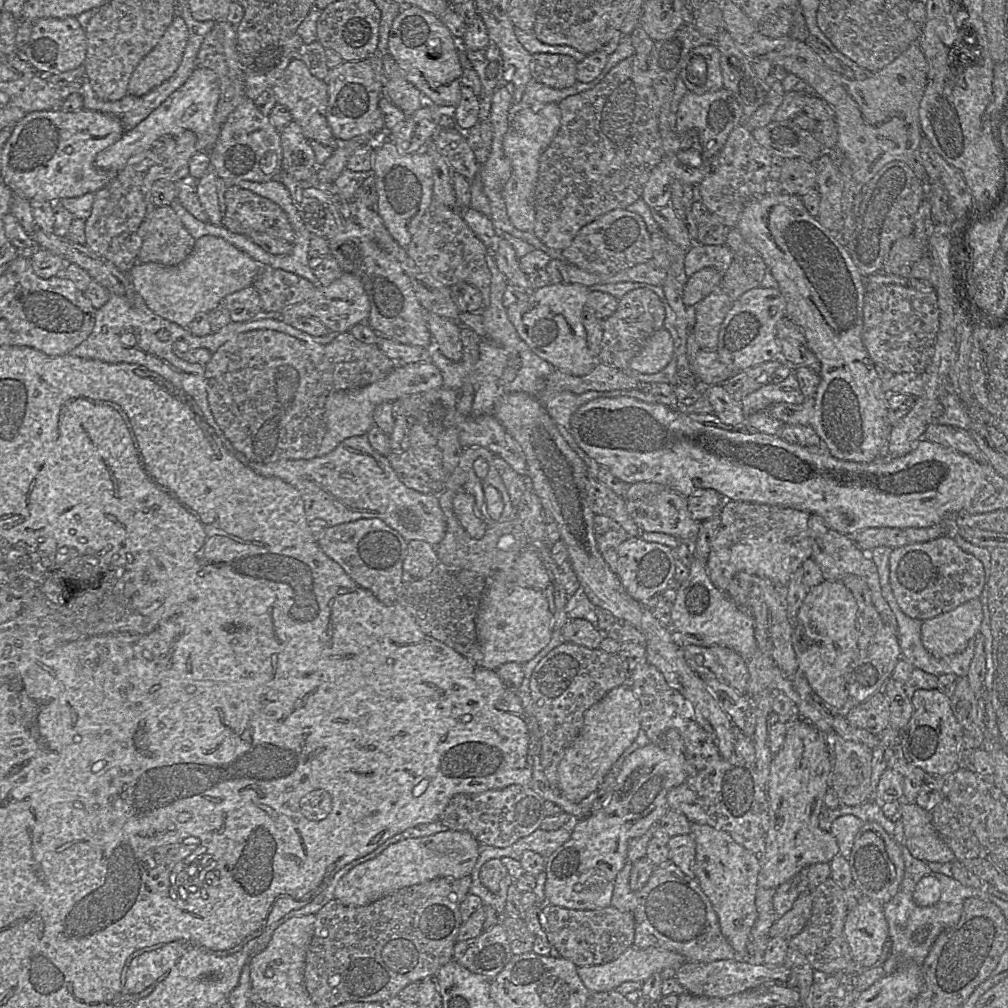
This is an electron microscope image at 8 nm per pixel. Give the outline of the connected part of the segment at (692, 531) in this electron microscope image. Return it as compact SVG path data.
M665 489L646 499L626 499L626 510L645 532L661 532L684 541L695 540L701 522L691 517L687 497Z

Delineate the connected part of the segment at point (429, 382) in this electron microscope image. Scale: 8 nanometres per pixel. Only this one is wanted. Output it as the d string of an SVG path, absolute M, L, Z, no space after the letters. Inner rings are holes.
M426 361L396 366L385 378L367 386L331 393L326 399L324 410L327 431L317 456L326 455L347 438L366 435L373 425L374 410L382 402L394 402L406 395L424 393L442 385L443 378L440 370L431 361Z

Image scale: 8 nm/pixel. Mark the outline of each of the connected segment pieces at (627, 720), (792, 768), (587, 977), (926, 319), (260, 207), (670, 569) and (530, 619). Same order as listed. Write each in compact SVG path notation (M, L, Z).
M630 682L610 690L585 712L579 735L559 762L557 788L561 794L577 803L597 791L613 764L637 738L640 729L640 701L634 695Z
M793 718L788 723L789 727L784 743L781 749L774 754L770 763L767 782L769 827L761 854L755 854L760 861L757 883L758 887L762 888L776 889L802 868L821 862L830 863L833 857L839 853L836 838L830 831L822 830L818 823L831 770L830 748L825 740L825 735L801 718Z
M632 945L615 960L600 965L577 967L577 973L590 992L605 992L615 990L627 981L644 982L652 974L660 973L665 968L678 970L686 962L688 961L683 955L673 951L654 947L639 949Z
M882 285L866 291L862 341L875 364L894 374L924 373L929 365L939 329L939 308L934 291L923 293L910 286Z
M234 185L226 190L225 203L221 225L229 231L243 235L263 232L293 243L294 231L288 216L272 200Z
M631 537L618 547L617 575L627 593L649 609L653 609L663 599L663 592L674 579L675 551L673 548L655 542L647 542L641 537Z
M486 580L476 617L477 641L483 654L481 666L495 671L509 662L525 664L548 645L554 631L554 614L549 610L544 591L505 580Z

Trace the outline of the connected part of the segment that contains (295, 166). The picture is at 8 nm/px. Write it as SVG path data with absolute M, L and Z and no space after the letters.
M290 122L281 132L282 171L297 179L308 179L317 171L315 152L301 127Z

